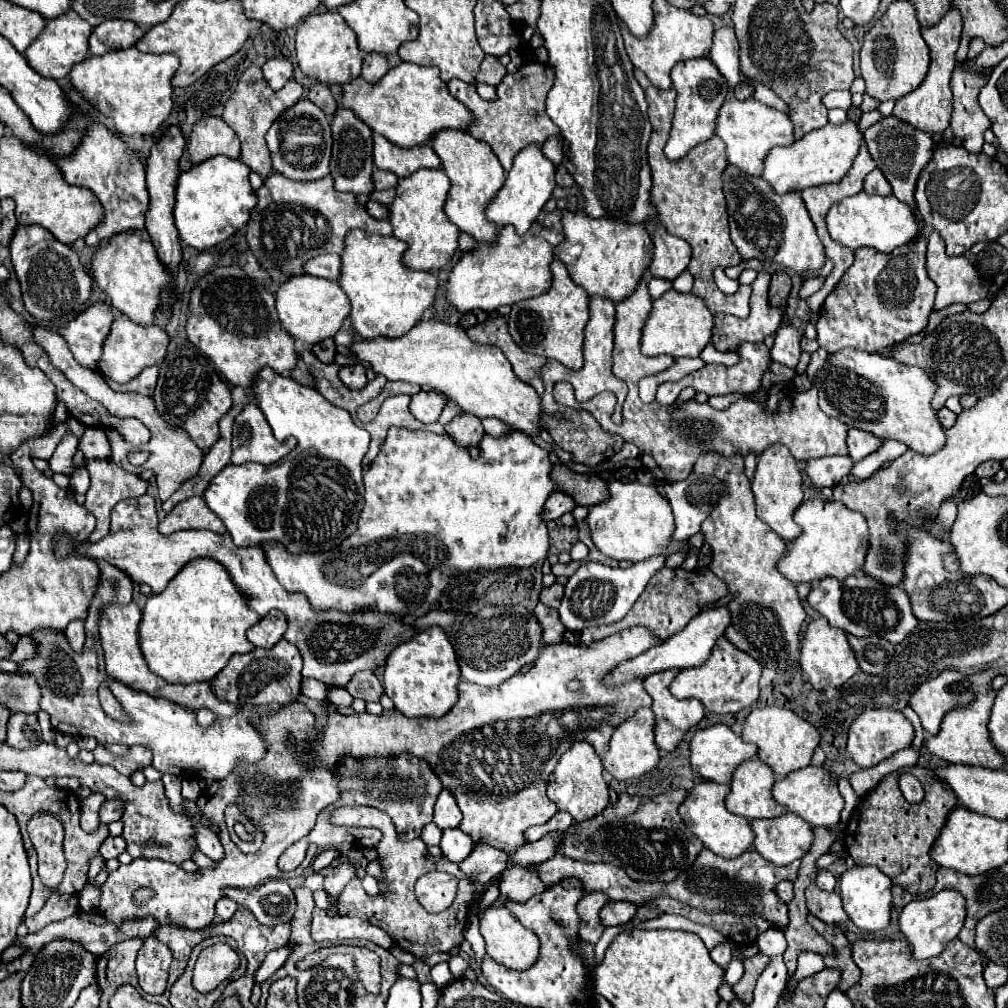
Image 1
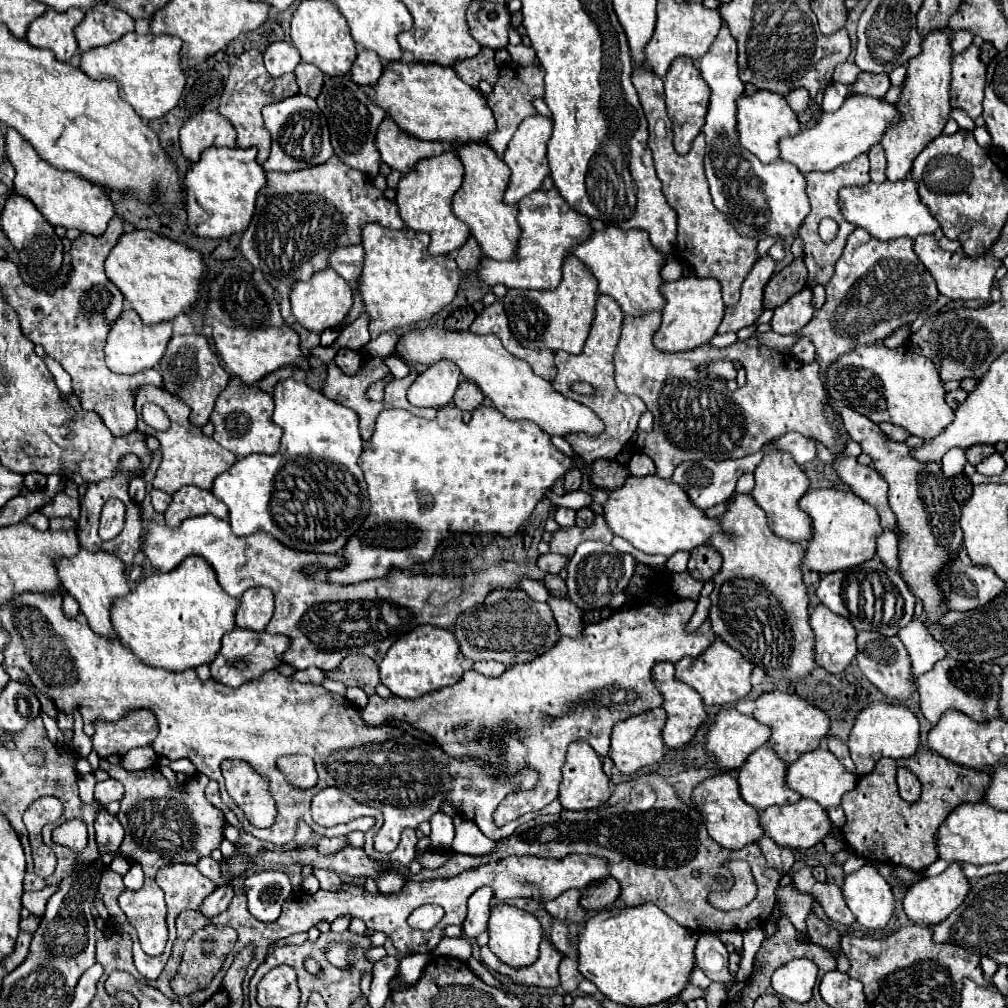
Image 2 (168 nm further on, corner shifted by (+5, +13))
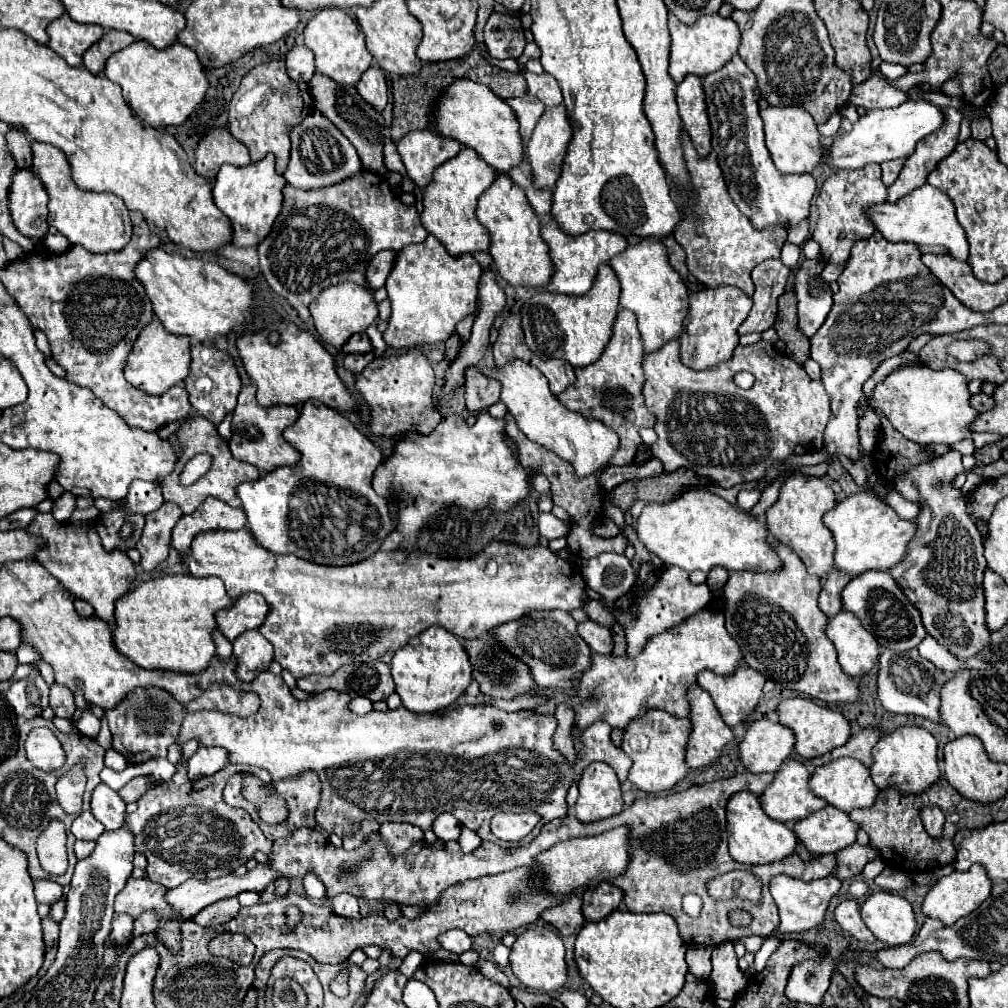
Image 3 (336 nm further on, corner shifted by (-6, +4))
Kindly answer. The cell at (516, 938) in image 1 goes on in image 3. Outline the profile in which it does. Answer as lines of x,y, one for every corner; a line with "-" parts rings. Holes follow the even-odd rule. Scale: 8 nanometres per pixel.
535,926
525,930
517,936
515,944
511,946
509,964
513,974
525,988
541,990
541,992
555,992
565,984
567,978
567,964
565,964
565,948
561,938
547,926

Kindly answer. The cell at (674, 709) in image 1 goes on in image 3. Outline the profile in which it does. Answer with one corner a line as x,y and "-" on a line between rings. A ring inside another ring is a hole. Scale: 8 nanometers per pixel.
699,686
687,688
687,702
689,702
689,720
691,720
691,736
687,742
687,766
689,768
703,768
715,758
719,758
723,746
733,740
731,728
719,718
715,704
711,702
709,694

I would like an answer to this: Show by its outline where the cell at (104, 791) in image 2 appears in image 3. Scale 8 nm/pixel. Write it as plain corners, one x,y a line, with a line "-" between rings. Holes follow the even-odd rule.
139,776
139,778
129,780
129,782
119,790
119,796
123,798
125,804
129,804
129,802
135,802
139,796
143,796
143,790
147,790
149,786
151,786
151,782
149,782
147,778

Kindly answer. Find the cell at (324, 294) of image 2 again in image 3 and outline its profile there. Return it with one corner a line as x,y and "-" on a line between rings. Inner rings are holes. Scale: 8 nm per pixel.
339,282
337,286
329,286
327,290
323,290
309,306
309,312
313,316
315,322
315,330
319,334
319,338
325,344
331,344
335,348
341,348
349,336
357,334
357,332
365,332
365,328
375,322
377,318
377,304
373,300
373,294
359,286
359,284
351,284
351,282

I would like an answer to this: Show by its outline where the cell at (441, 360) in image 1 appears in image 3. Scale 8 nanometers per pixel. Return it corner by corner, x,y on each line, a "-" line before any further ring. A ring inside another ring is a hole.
511,360
505,366
497,368
483,368
481,370
487,378
495,378
501,382
501,402
513,414
519,430
531,440
547,450
555,452
563,460
575,466
575,474
589,476
597,470
603,470
609,464
609,458
619,448
619,436
615,430
605,426
599,420
589,420
581,414
567,410
559,398
549,390
547,378
533,366
521,360

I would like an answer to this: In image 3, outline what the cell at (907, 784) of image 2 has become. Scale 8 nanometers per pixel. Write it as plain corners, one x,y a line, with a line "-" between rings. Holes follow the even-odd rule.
927,804
927,806
921,808
921,820
925,822
925,830
927,830
931,836
939,838
939,832
941,832
941,828
943,828
943,824
945,824
943,812
941,812
937,806

